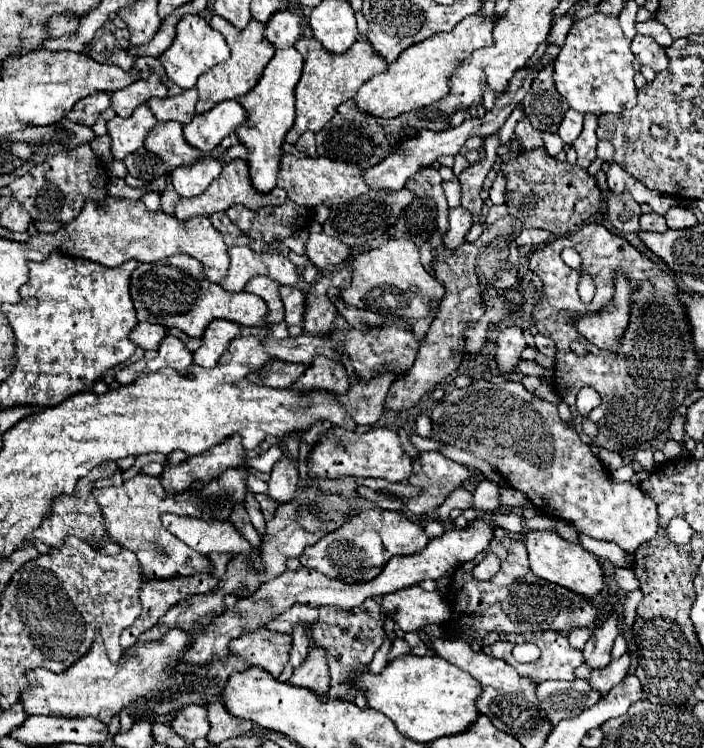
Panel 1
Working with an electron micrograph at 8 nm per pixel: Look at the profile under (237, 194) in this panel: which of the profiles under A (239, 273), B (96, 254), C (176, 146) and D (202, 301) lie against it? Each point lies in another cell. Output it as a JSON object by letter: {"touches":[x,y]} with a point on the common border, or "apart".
{"A":"apart","B":{"touches":[190,218]},"C":"apart","D":"apart"}

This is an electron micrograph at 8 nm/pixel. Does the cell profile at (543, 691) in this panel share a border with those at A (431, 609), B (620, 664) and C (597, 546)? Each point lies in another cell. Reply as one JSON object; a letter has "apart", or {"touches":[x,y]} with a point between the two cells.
{"A":"apart","B":{"touches":[593,689]},"C":"apart"}

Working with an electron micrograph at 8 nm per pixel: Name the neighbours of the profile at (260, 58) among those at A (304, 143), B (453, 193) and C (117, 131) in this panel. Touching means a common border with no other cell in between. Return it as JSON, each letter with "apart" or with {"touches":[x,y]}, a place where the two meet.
{"A":"apart","B":"apart","C":"apart"}

